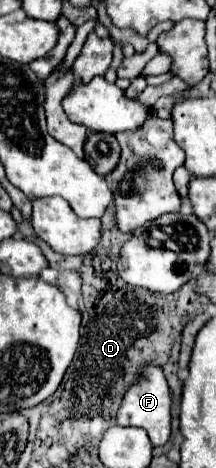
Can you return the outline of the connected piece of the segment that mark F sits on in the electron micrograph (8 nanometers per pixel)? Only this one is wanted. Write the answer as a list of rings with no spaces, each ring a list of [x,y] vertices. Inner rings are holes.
[[[156,364],[146,366],[146,370],[138,378],[138,382],[124,394],[118,414],[116,414],[116,424],[144,428],[144,430],[148,430],[154,446],[164,446],[170,438],[170,422],[172,422],[172,398],[170,398],[170,390],[166,384],[166,376],[160,366],[156,366]]]

